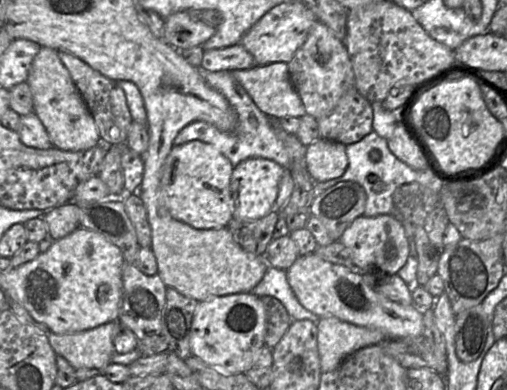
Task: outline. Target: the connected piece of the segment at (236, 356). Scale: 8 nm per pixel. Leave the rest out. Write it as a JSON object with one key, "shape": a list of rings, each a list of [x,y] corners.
{"shape":[[[253,293],[215,296],[199,301],[191,324],[192,355],[211,367],[229,374],[244,373],[256,361],[265,336],[265,309],[261,298]]]}

